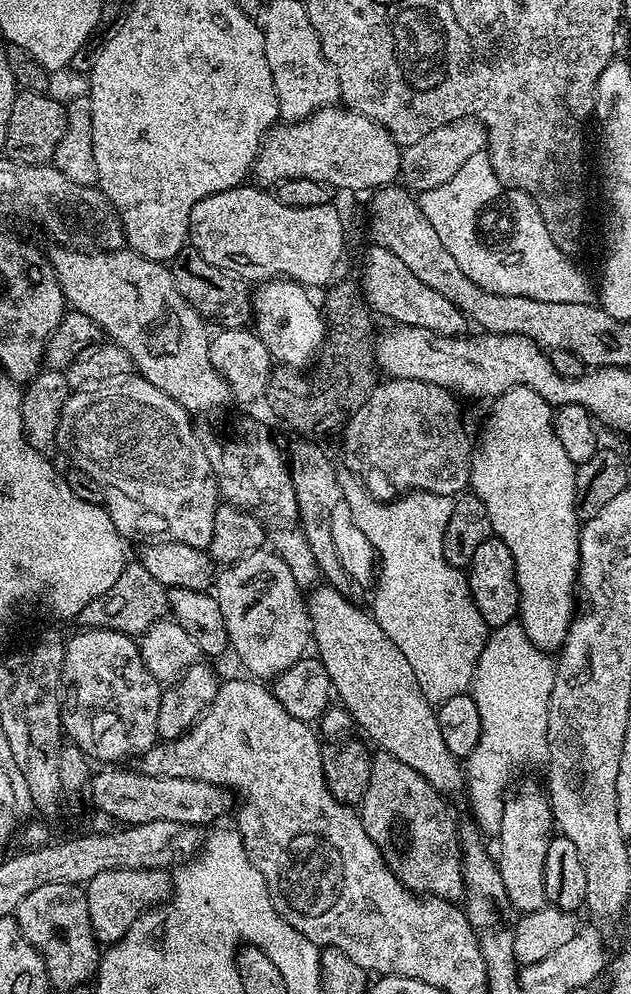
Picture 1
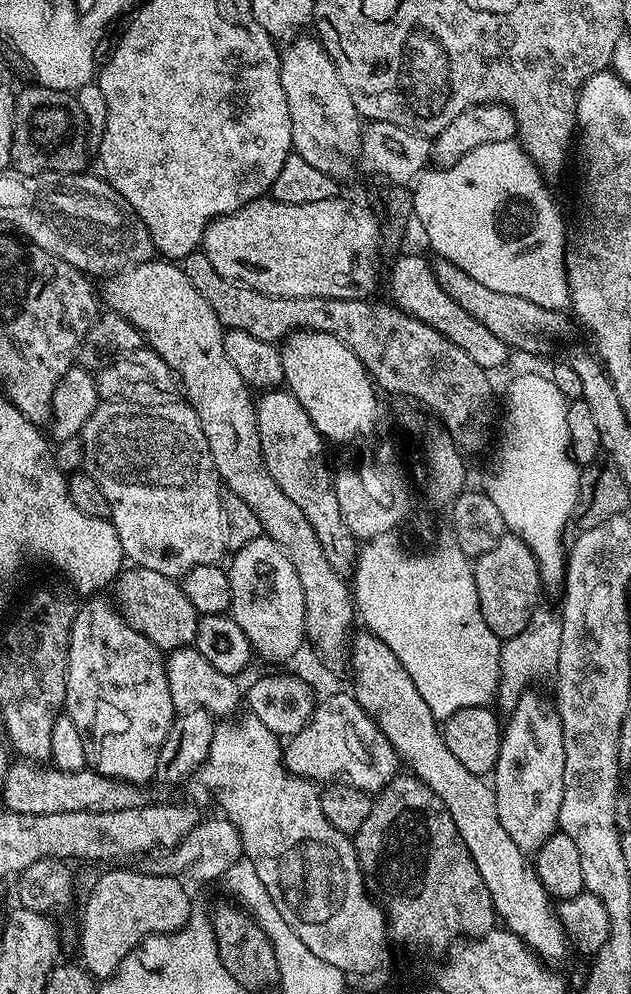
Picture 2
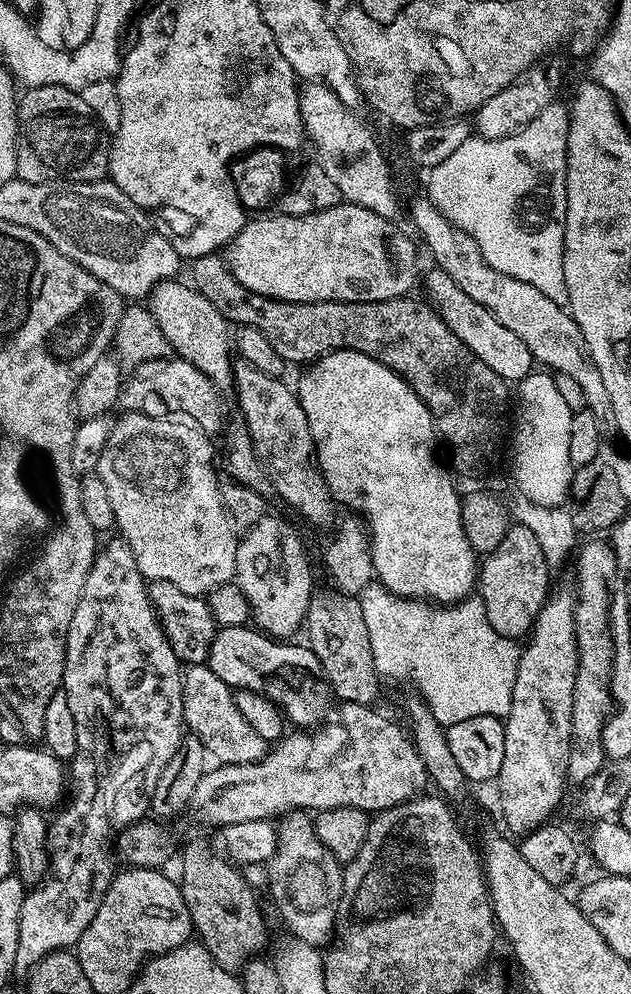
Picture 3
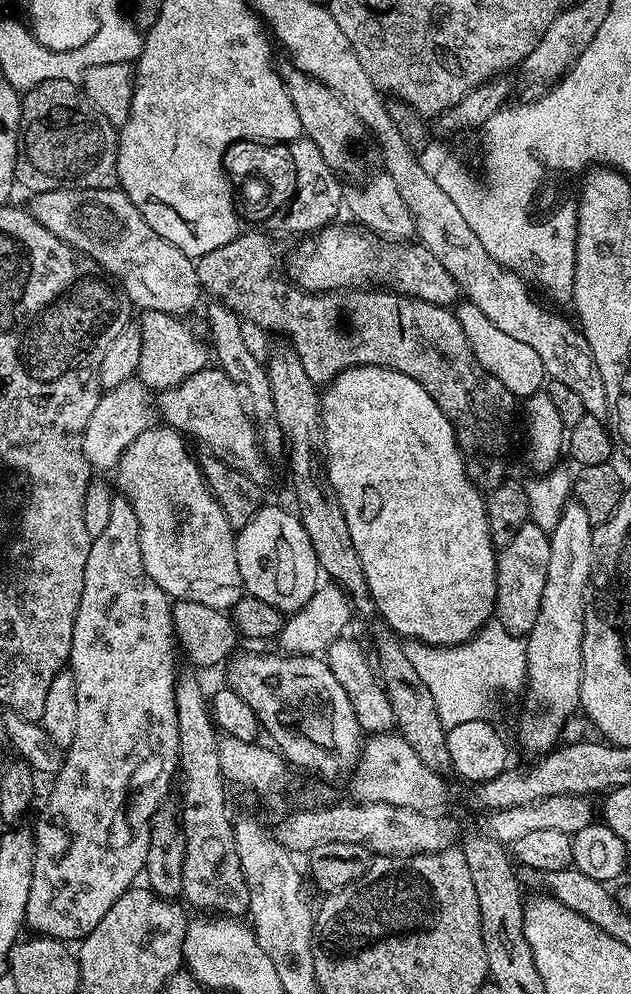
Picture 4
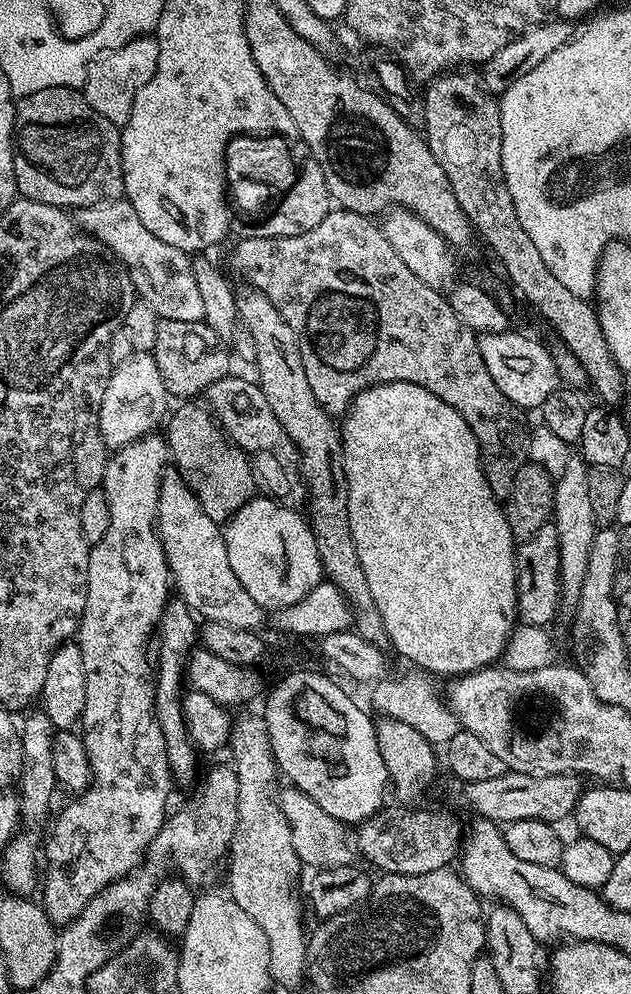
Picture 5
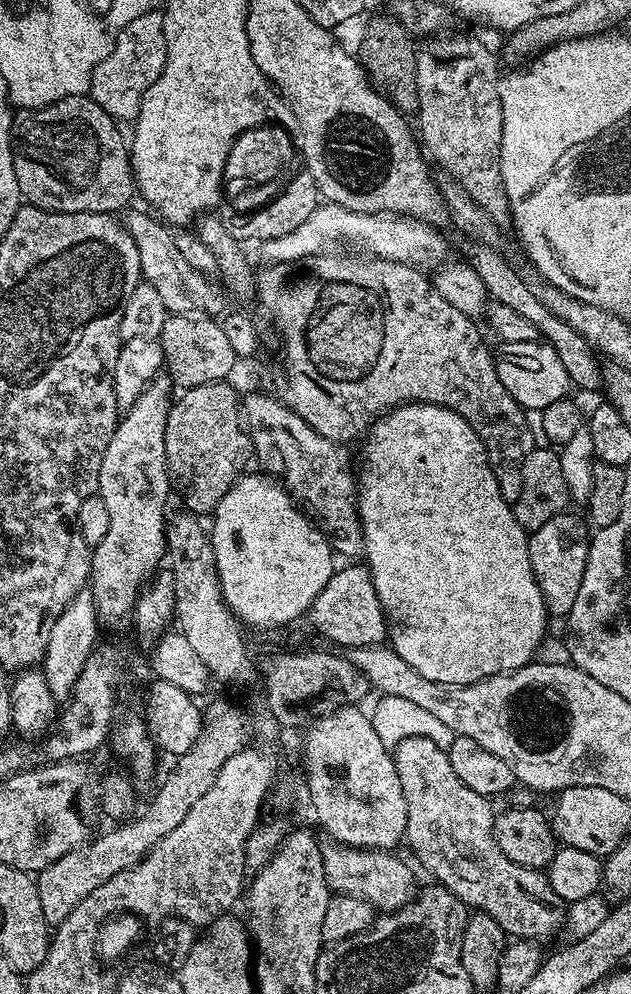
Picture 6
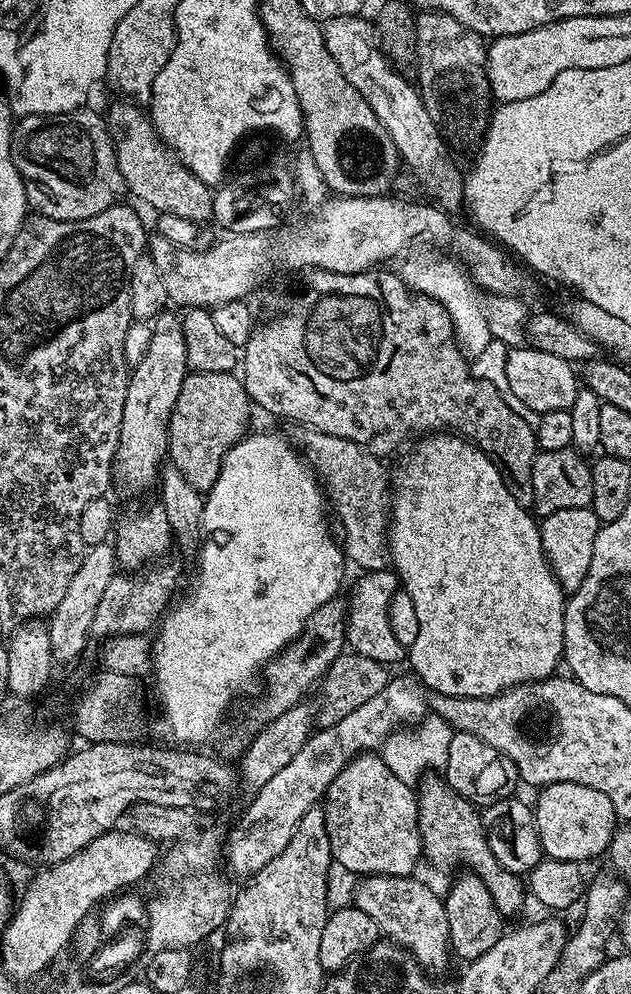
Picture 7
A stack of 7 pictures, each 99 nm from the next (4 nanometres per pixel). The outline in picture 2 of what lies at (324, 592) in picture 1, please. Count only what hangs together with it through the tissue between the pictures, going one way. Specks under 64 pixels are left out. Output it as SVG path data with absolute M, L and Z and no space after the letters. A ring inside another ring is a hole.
M367 630L357 631L351 639L350 650L352 653L352 663L354 662L354 684L350 686L351 691L362 706L362 710L366 710L366 714L370 714L370 718L374 718L378 730L382 730L382 734L386 734L390 746L394 746L394 750L400 756L401 765L411 775L419 778L423 784L430 786L430 790L434 790L434 794L438 794L438 798L442 798L446 810L450 810L450 818L454 818L454 826L458 826L458 834L462 834L462 842L466 842L466 850L470 850L470 858L474 858L474 866L478 866L478 874L482 874L482 882L486 882L486 890L490 890L492 901L496 907L496 915L502 921L503 927L507 928L509 932L513 932L519 940L523 940L524 945L532 949L540 957L541 961L552 962L548 960L562 959L567 954L568 948L570 949L570 937L565 932L559 916L554 911L554 904L547 890L544 889L542 882L537 878L535 867L530 863L529 857L518 846L514 846L514 838L510 838L510 834L506 834L506 829L502 826L502 818L498 818L498 802L496 801L493 785L483 776L470 774L470 770L466 770L466 766L462 766L462 762L458 762L458 758L454 758L454 754L450 754L450 746L444 744L444 733L437 721L436 715L430 710L430 706L426 706L426 701L422 698L422 694L418 694L418 689L414 687L410 674L406 674L406 666L402 666L402 662L398 662L398 654L394 654L394 650L390 650L390 646L386 646L386 642L382 642L382 638L378 638L374 633Z

